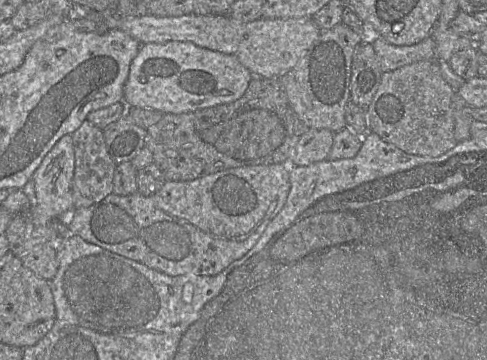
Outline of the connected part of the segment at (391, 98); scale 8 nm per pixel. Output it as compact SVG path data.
M436 60L419 61L382 73L366 114L368 131L408 154L437 157L457 143L454 138L454 90L443 79Z

